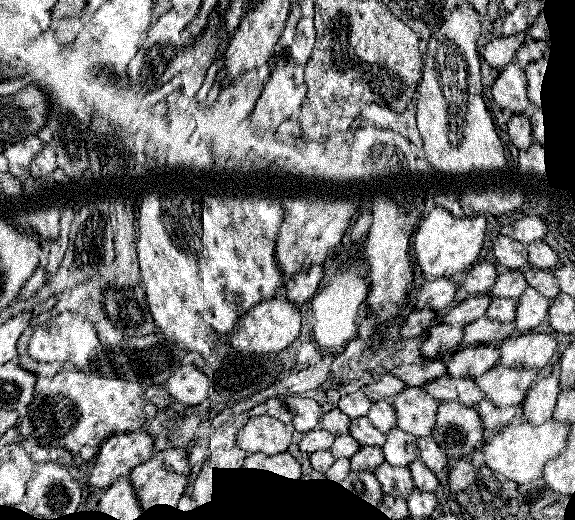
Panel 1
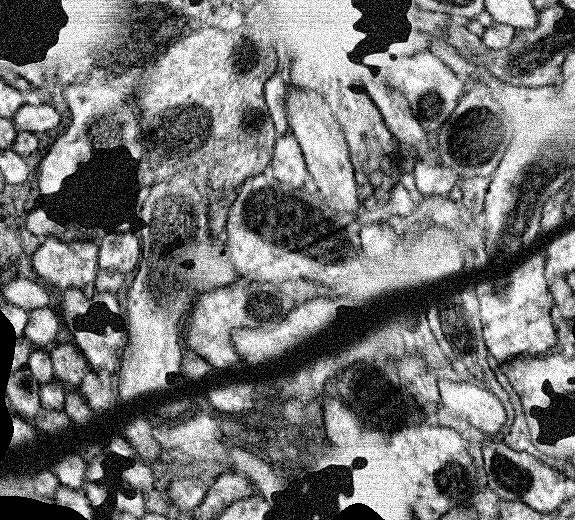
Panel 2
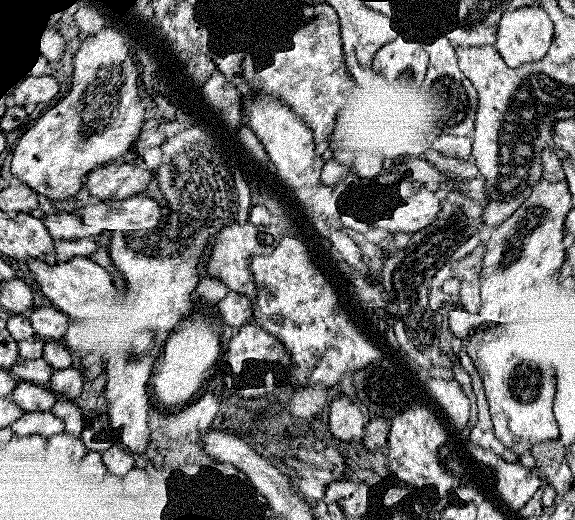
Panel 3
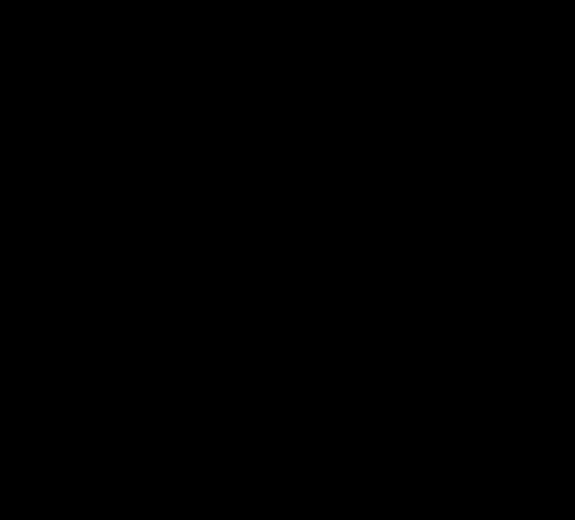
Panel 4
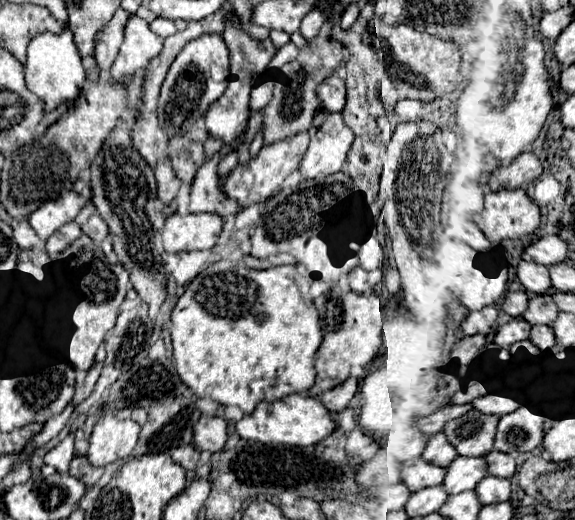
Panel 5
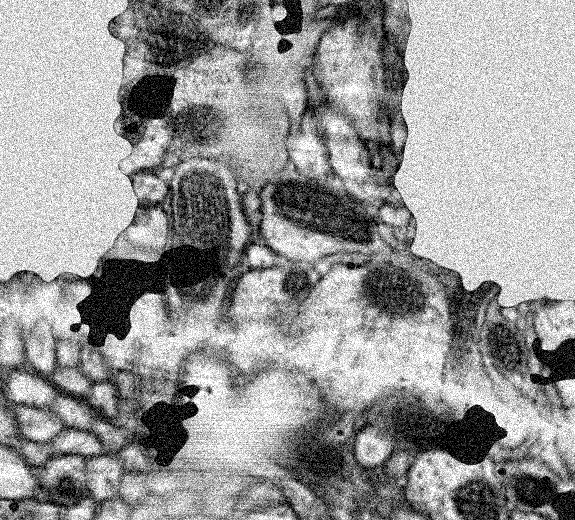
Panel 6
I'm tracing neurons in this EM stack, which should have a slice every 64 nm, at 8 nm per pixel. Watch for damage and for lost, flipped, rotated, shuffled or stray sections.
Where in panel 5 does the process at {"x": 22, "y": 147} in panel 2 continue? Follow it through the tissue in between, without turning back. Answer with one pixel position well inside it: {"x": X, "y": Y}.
{"x": 574, "y": 78}

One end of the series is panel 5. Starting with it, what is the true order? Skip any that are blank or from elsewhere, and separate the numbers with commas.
5, 1, 6, 3, 2

